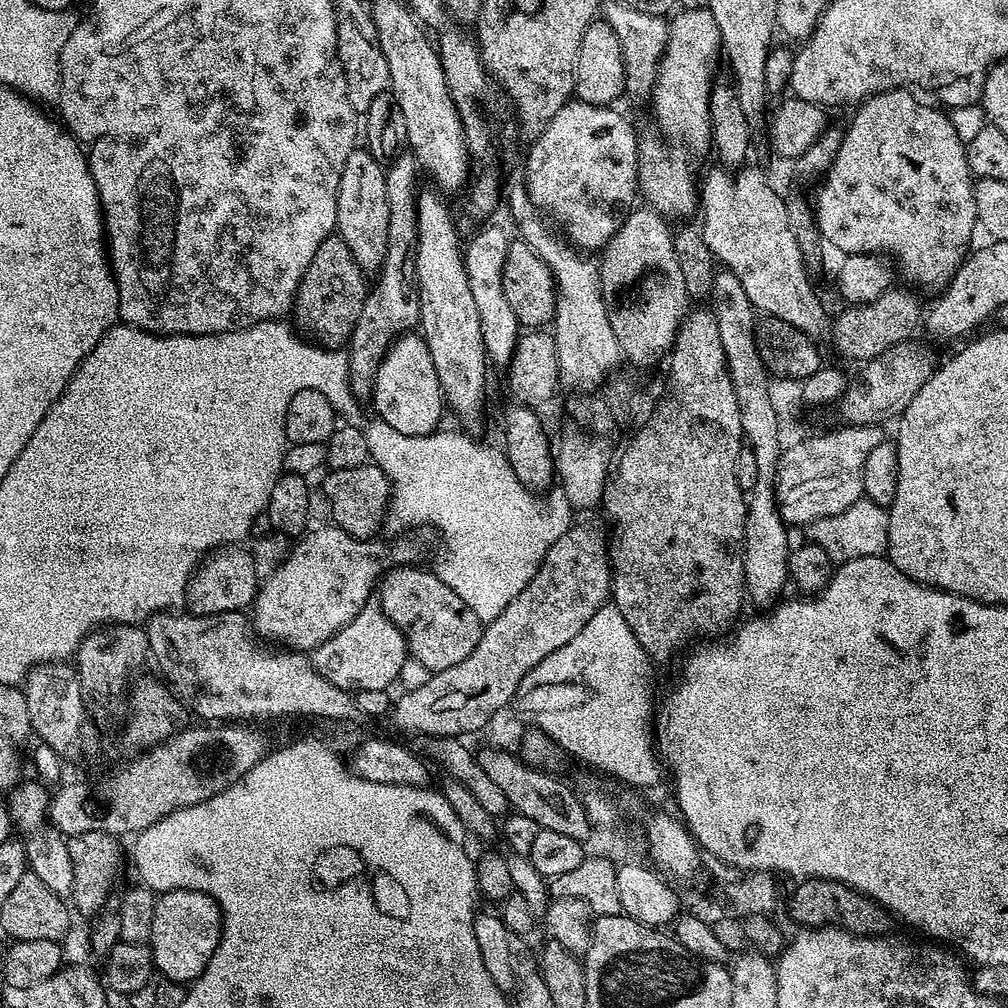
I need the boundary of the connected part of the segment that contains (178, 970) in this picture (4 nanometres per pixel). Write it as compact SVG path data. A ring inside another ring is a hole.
M173 888L156 896L150 939L155 971L182 985L204 973L214 950L220 945L222 917L213 896L189 888Z

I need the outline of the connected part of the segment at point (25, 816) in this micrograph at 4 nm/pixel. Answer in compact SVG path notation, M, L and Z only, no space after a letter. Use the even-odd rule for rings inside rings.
M35 779L26 780L16 784L6 796L11 827L15 831L16 828L20 831L17 833L19 839L24 842L28 871L38 874L38 878L42 878L42 883L50 886L54 894L65 898L71 897L74 886L74 866L70 863L70 850L64 833L59 832L48 819L49 789Z

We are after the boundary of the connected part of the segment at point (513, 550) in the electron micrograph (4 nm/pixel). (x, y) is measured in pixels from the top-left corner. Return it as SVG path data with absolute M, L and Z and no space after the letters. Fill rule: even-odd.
M372 418L372 421L368 425L364 424L362 429L366 442L369 443L371 463L378 465L392 482L392 499L386 517L387 523L400 528L396 530L408 530L404 528L410 527L411 524L433 524L444 535L444 544L448 547L448 560L442 561L440 568L438 567L438 574L442 578L442 582L446 582L446 586L450 586L450 590L454 590L454 594L458 594L458 598L462 598L462 602L466 602L466 606L470 606L470 610L474 610L474 614L478 614L480 621L487 622L498 618L498 614L502 614L502 610L506 610L506 606L510 606L510 602L514 602L514 598L518 598L518 594L522 594L522 590L528 585L530 578L534 578L534 574L538 570L540 563L546 558L550 546L554 546L554 542L558 542L558 538L562 538L562 534L566 534L566 530L572 527L574 523L574 517L572 517L574 509L570 498L564 493L564 489L559 486L547 489L546 496L548 496L548 500L544 500L539 504L532 497L535 496L533 489L527 488L522 482L518 482L508 457L504 455L503 451L496 449L495 452L492 448L479 448L472 441L475 439L463 431L460 431L460 433L437 430L431 432L428 436L398 434L398 430L394 430L394 426L390 426L386 421L379 418Z

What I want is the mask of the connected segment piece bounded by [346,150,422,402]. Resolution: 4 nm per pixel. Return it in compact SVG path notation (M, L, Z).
M405 150L387 165L384 177L386 178L386 202L390 206L390 228L386 238L386 258L384 265L368 289L368 297L364 300L362 314L358 314L358 322L352 331L352 338L346 345L348 357L348 373L353 397L357 401L371 401L372 388L376 384L378 366L384 361L388 347L393 344L397 336L411 333L420 322L420 284L416 280L416 243L418 242L418 222L416 221L416 179L422 176L422 169L411 151Z

